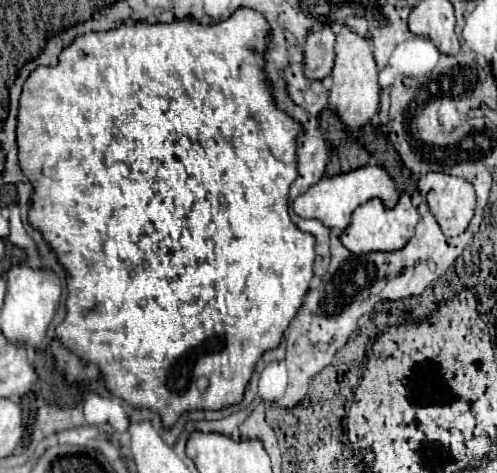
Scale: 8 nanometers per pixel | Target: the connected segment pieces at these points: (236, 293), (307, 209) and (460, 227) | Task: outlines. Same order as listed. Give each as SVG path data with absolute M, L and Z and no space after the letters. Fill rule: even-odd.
M240 7L236 9L228 19L218 21L218 23L210 23L204 25L200 21L196 21L194 17L184 17L172 23L134 23L134 21L126 21L120 23L116 29L110 31L90 31L84 33L80 37L76 37L62 53L58 59L56 67L38 67L30 73L30 77L26 79L24 87L22 87L22 95L20 95L20 111L18 111L18 129L16 129L16 141L18 141L18 159L20 159L20 167L24 171L24 175L30 179L30 183L34 185L34 197L32 197L32 209L30 209L30 223L42 231L44 239L48 241L48 245L54 249L54 253L58 255L58 261L66 267L66 283L68 283L68 301L66 301L66 319L56 327L56 335L58 339L72 349L78 357L82 357L86 363L96 363L104 375L106 387L120 399L124 399L126 403L134 405L134 407L148 407L156 413L160 413L164 427L172 427L178 419L178 415L182 411L190 411L190 409L222 409L228 405L234 405L238 401L242 401L242 393L250 381L250 375L254 371L256 361L262 357L262 353L266 349L274 349L280 345L282 335L286 331L286 327L290 325L290 321L296 317L298 309L304 303L304 295L308 291L310 279L312 279L312 267L314 267L314 259L316 259L316 237L312 233L304 233L300 231L290 215L288 215L288 189L292 185L292 181L298 177L298 145L296 139L304 135L304 127L302 123L298 123L296 119L292 119L288 113L280 111L276 107L274 95L272 95L272 83L264 71L264 51L270 45L270 25L264 19L262 13L258 13L256 9L248 9L248 7ZM200 377L208 377L208 387L204 391L198 389L196 381Z
M364 165L350 173L340 173L334 177L322 177L316 185L312 185L306 193L302 193L298 199L294 199L292 209L296 215L306 219L320 219L330 229L346 229L350 223L352 211L366 203L368 199L380 197L386 205L396 205L400 199L400 191L394 183L394 179L388 175L388 171L382 165Z
M428 173L418 181L418 189L428 197L428 207L444 235L456 237L466 231L476 205L470 181L446 173Z

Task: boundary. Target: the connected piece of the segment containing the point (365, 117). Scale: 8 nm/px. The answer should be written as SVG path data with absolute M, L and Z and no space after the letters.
M344 25L336 35L336 59L332 69L332 89L330 89L330 105L340 115L342 123L348 131L366 125L378 111L380 105L380 85L378 85L378 67L372 53L370 39L358 35L352 27Z

